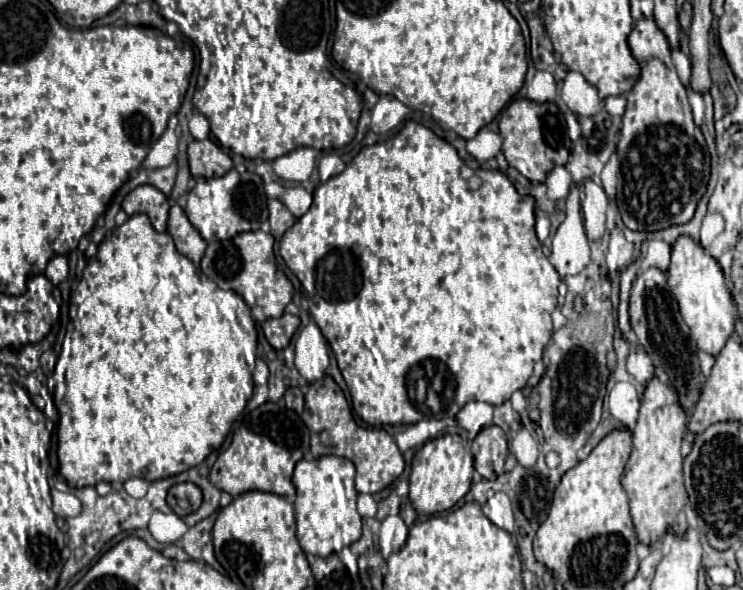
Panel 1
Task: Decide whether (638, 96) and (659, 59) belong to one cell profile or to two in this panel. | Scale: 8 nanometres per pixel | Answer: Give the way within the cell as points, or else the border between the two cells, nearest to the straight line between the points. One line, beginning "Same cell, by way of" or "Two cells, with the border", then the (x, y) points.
Same cell, by way of (657, 80)

